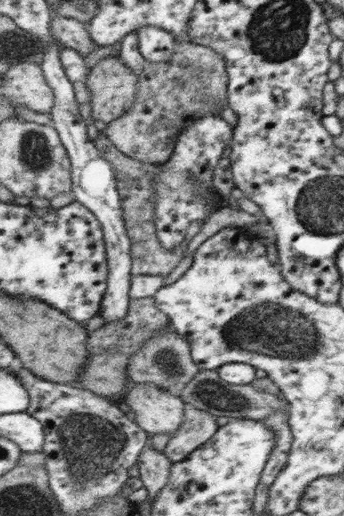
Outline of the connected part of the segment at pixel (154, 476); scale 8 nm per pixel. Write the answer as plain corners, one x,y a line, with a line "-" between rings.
151,443
141,454
139,461
139,473
144,487
148,490
148,499
155,500
159,492
167,482
171,474
171,459
163,452
152,450

